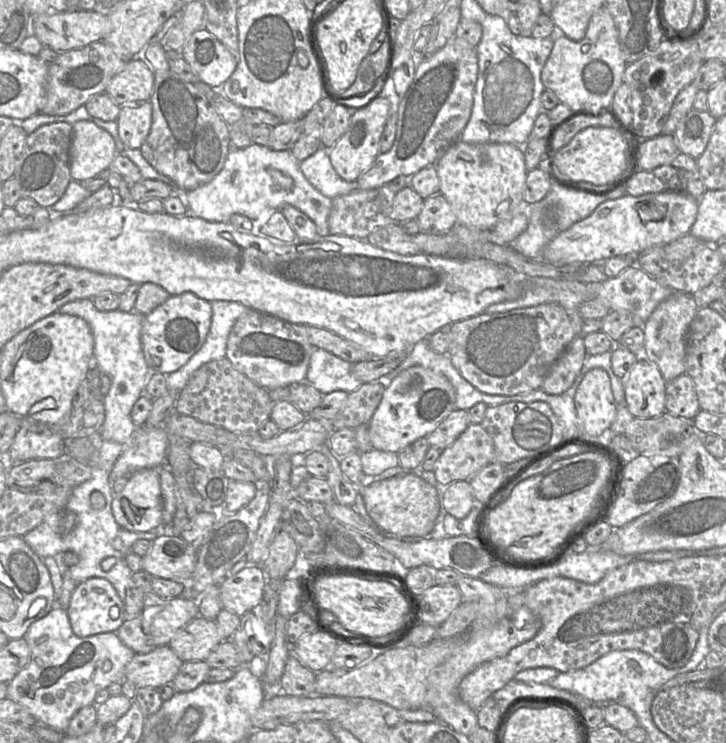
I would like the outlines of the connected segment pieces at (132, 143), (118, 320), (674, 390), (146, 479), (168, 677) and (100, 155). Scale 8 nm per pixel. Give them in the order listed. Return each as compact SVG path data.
M150 100L121 106L117 124L125 149L141 148L151 130L152 112Z
M92 299L71 301L57 312L78 316L90 326L94 338L95 366L111 378L110 389L103 397L105 420L99 435L102 440L125 445L137 428L131 419L132 407L143 395L146 383L154 373L146 364L141 343L141 330L145 316L138 312L124 312L119 309L99 311Z
M686 373L666 382L665 408L673 416L688 420L700 411L694 383Z
M158 468L134 472L124 489L113 497L111 510L117 524L131 532L163 527L163 503Z
M162 646L146 654L135 654L126 665L125 680L134 683L137 688L153 687L157 689L165 684L172 684L183 663L169 646Z
M88 120L73 124L70 149L70 171L75 181L97 177L111 167L117 154L114 138L106 130Z

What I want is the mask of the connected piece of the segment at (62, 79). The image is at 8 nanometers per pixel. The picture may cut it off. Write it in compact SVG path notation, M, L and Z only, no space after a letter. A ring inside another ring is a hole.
M104 41L93 42L82 48L62 52L53 63L48 65L46 102L41 113L67 115L85 105L91 97L105 93L111 79L125 68L129 60L131 59L118 55Z

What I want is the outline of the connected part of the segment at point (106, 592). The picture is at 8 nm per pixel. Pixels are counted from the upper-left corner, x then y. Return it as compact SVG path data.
M92 577L77 584L66 610L71 628L78 637L88 637L100 633L116 633L125 621L124 603L113 585L104 578Z

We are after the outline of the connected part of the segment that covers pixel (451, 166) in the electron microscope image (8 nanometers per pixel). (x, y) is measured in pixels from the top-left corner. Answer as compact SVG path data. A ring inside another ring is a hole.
M457 140L444 151L435 167L440 180L440 194L455 212L457 225L492 230L525 204L527 170L523 147L508 143L468 144Z

